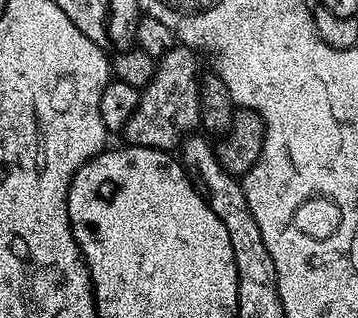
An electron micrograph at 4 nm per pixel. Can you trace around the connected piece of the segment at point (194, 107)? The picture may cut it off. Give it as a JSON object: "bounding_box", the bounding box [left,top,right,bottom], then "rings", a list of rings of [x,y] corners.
{"bounding_box":[121,47,201,151],"rings":[[[176,47],[158,58],[151,81],[141,89],[137,107],[121,131],[126,144],[167,151],[172,148],[170,145],[174,143],[175,136],[177,141],[180,135],[190,134],[194,130],[191,128],[199,125],[201,68],[195,53],[196,50],[191,47]]]}

